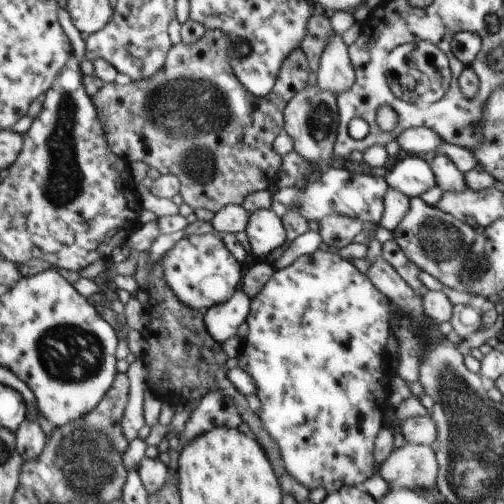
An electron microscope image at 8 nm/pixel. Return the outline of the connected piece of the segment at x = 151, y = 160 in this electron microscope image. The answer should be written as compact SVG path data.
M206 30L204 36L194 42L194 44L184 44L180 41L178 44L172 45L172 48L168 51L164 66L160 68L155 75L150 76L146 80L131 81L126 85L119 85L113 82L112 84L105 84L102 88L99 88L98 92L91 97L92 104L96 106L96 112L100 112L100 122L104 124L104 132L108 140L108 148L116 154L124 158L129 164L133 161L142 161L148 164L152 168L156 168L160 174L172 174L178 178L181 182L180 194L182 195L183 202L189 204L194 210L198 208L206 208L217 213L224 206L233 204L241 205L244 202L246 196L254 191L266 190L271 188L272 185L276 185L278 170L280 170L280 164L282 157L278 156L273 149L274 139L278 136L280 130L284 128L284 109L289 100L296 92L300 92L302 88L306 88L308 85L308 78L310 78L310 64L307 60L307 56L301 48L296 48L292 57L289 60L284 61L278 73L274 88L268 96L257 97L252 93L242 91L240 82L232 70L230 58L236 55L244 55L248 52L249 48L245 43L232 44L232 40L228 40L222 32L217 30Z

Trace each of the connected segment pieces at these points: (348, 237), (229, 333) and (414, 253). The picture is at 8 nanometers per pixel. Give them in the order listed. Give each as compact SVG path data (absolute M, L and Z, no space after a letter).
M329 214L320 220L318 234L329 247L340 250L346 249L363 229L366 229L366 225L358 218Z
M241 288L224 304L208 308L204 314L204 324L208 334L218 343L236 336L238 326L245 322L251 309L251 300Z
M412 197L408 214L400 220L393 233L396 244L420 270L431 274L450 289L463 291L460 270L464 268L464 258L468 255L470 244L477 235L471 226L451 214L428 205L420 197Z

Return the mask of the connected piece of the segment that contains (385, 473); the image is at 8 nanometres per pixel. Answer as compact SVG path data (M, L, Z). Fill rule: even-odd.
M406 444L382 462L378 474L391 490L432 490L437 488L439 466L431 446Z

